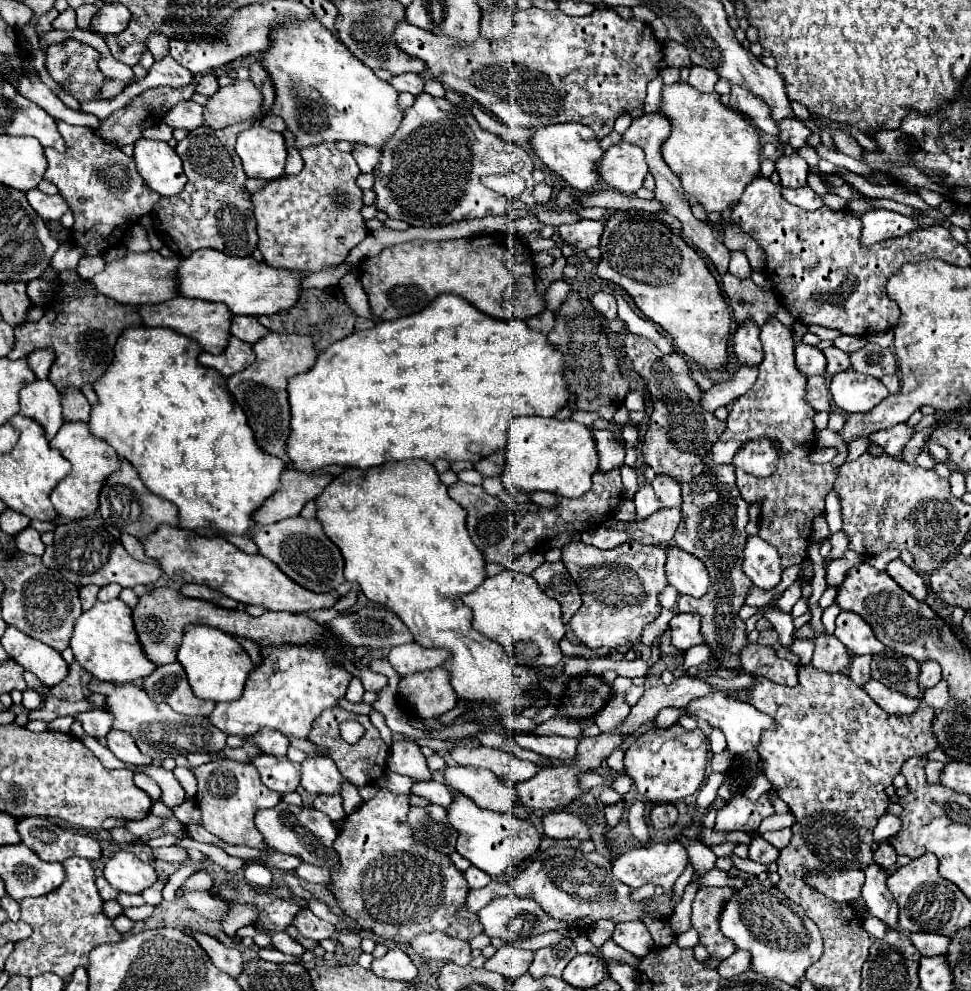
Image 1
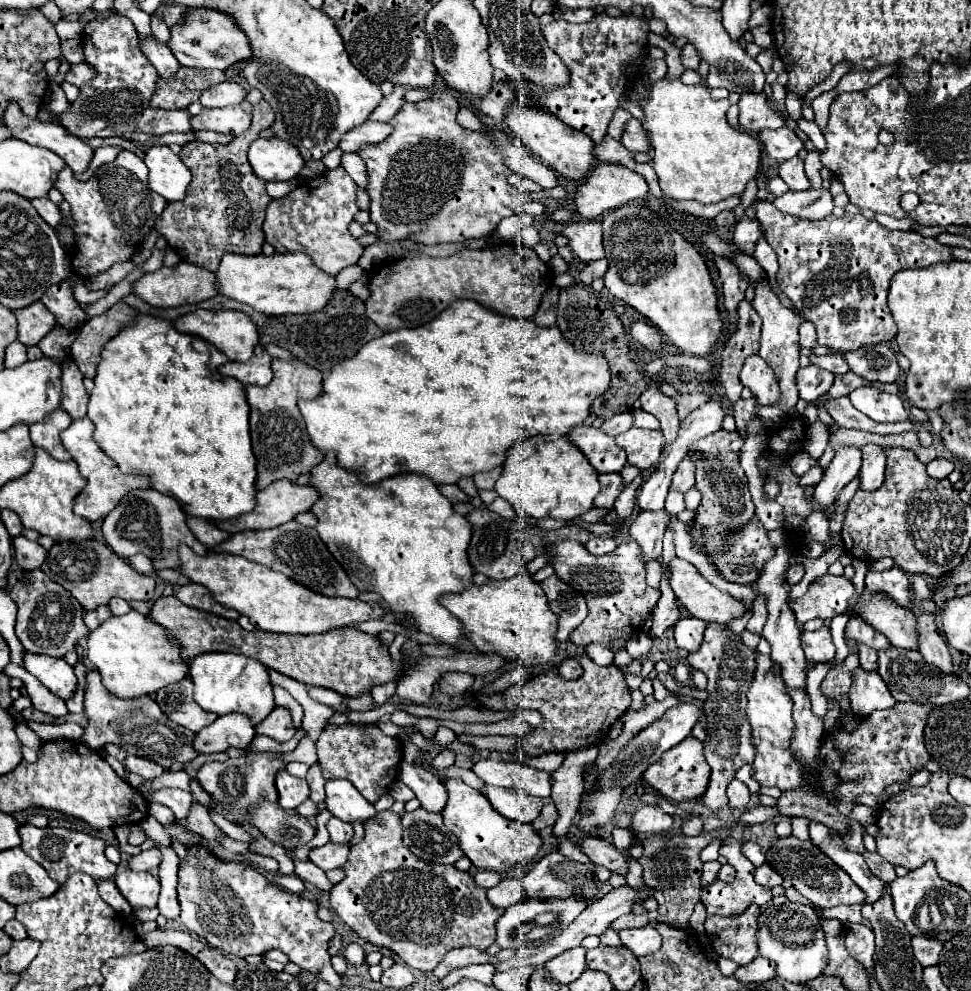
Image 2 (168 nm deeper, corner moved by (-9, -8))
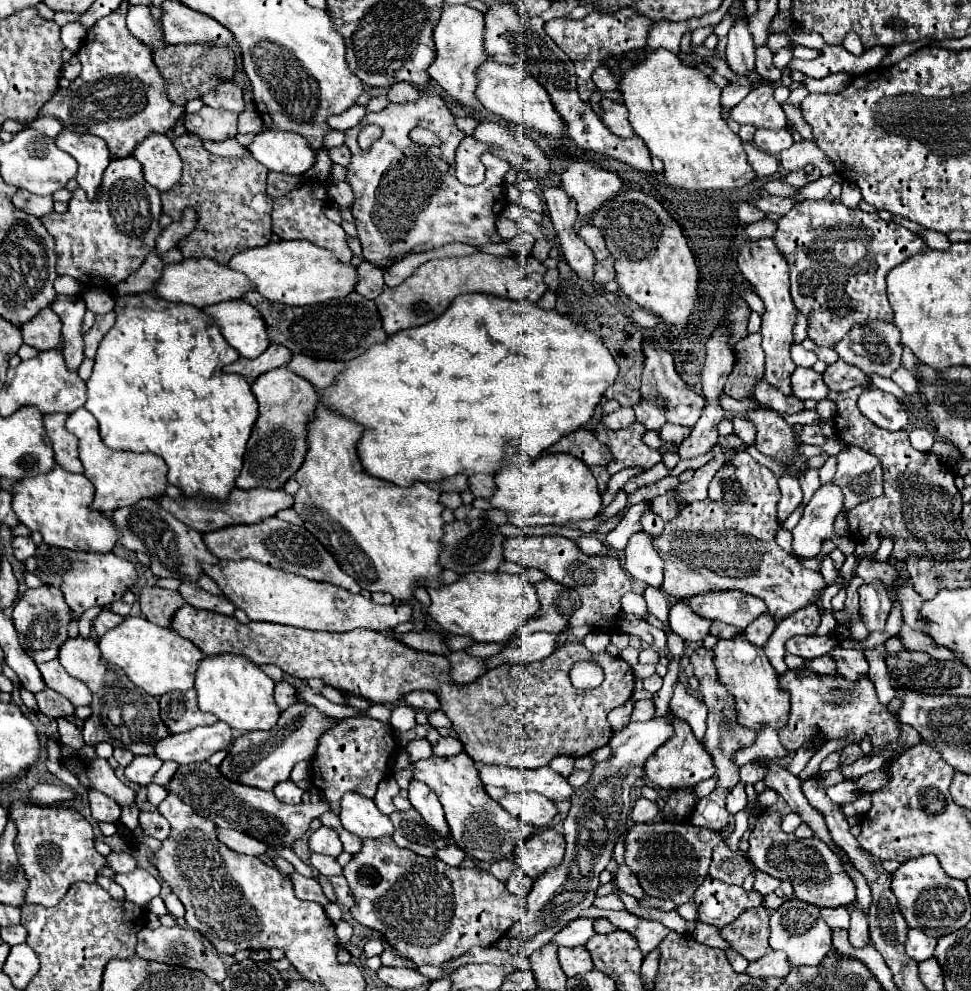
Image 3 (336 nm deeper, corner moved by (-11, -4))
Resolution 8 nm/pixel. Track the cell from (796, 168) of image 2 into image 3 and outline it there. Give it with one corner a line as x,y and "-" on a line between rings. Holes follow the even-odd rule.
805,139
801,143
793,143
787,151
781,151
779,161
785,171
795,171
805,165
815,165
820,169
822,176
835,172
833,162
823,155
823,151
815,145
815,141
805,141
-
823,157
826,158
826,161
823,160

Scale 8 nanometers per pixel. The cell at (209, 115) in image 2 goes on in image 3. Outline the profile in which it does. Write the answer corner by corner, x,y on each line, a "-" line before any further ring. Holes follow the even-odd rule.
203,107
197,113
185,115
185,129
203,141
225,141
237,133
237,115

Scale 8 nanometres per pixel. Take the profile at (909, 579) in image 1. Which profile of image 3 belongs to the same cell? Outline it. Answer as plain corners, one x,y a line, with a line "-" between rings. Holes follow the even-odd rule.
861,559
855,573
865,583
871,583
871,581
883,581
885,585
897,585
899,583
897,571
889,563
879,563
875,559

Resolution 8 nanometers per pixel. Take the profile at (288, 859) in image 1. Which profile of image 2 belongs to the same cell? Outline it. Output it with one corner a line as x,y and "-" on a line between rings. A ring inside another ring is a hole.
295,861
295,875
303,881
309,881
313,883
315,887
319,887
321,891
331,891
331,883
329,879
325,877
325,871
319,869
315,863
311,861

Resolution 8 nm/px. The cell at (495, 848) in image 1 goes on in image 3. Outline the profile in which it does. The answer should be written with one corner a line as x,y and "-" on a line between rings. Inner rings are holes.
465,753
453,757
431,755
429,759
421,759
411,765
413,765
413,779
425,783
441,801
447,823
451,827
451,837
455,845
459,845
467,855
491,863
501,859
511,859
515,853
515,843
535,833
535,827
509,815
497,801
493,801
485,793
485,787
477,773
479,769
475,767
469,755

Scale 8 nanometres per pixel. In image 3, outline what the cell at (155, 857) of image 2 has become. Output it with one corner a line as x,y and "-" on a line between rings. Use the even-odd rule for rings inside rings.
111,853
105,857
105,865
113,873
129,873
137,867
137,861
129,853

